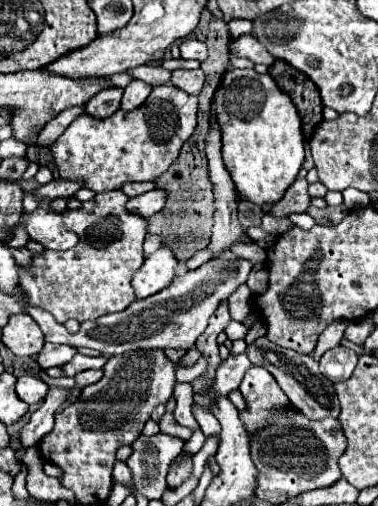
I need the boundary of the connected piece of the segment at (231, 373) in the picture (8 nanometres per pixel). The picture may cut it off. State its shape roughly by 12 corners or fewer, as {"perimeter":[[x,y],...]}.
{"perimeter":[[245,353],[229,355],[217,369],[213,389],[195,395],[211,409],[217,395],[239,389],[251,361]]}

